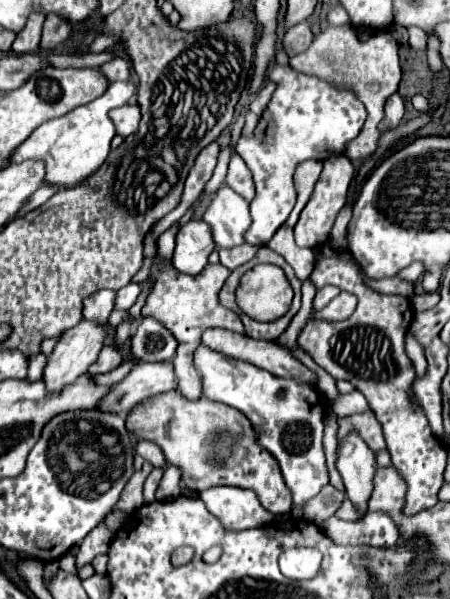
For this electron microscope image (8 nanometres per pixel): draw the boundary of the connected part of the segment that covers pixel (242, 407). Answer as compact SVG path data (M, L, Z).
M204 345L198 347L194 365L202 375L204 397L230 405L250 419L254 431L258 433L258 443L278 461L284 481L292 491L292 517L302 517L304 503L316 497L324 485L328 485L328 471L322 449L324 409L318 403L318 399L322 399L320 391L316 387L292 383L292 379L276 379L252 363L230 359L218 351L208 351Z

